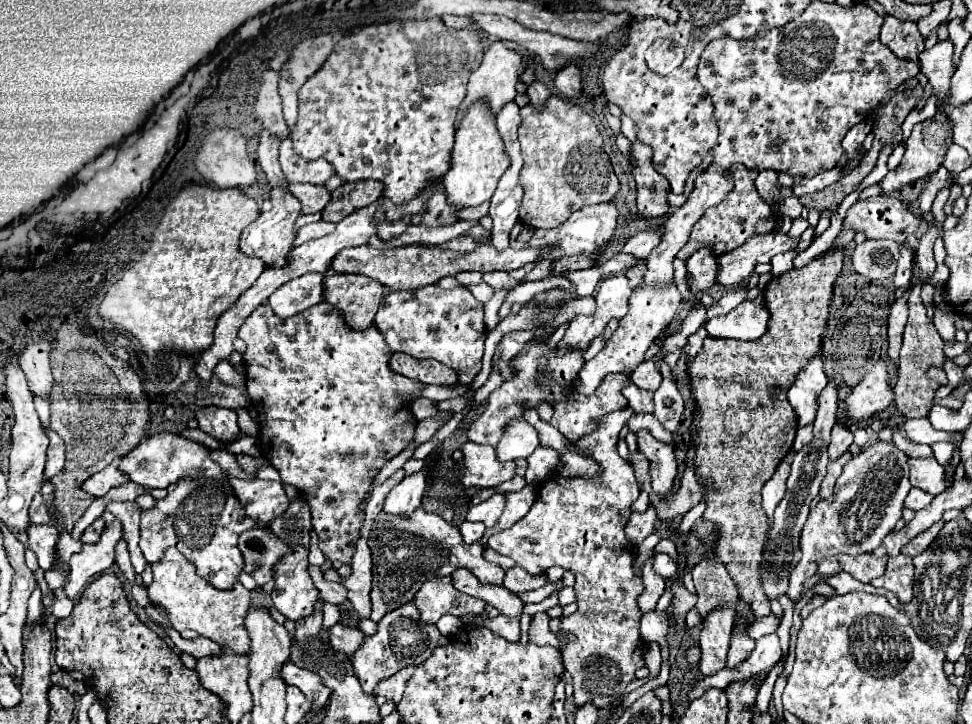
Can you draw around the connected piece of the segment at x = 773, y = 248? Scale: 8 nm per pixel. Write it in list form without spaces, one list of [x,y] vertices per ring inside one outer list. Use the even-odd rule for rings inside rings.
[[[778,228],[770,234],[752,236],[740,248],[720,256],[720,260],[718,260],[720,270],[718,270],[716,282],[722,286],[742,282],[754,272],[756,264],[770,262],[780,252],[794,250],[798,242],[800,242],[800,238],[792,238],[784,232],[780,232]]]

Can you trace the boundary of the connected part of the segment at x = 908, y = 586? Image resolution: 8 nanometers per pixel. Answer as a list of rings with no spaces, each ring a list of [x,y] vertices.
[[[898,554],[896,558],[890,558],[884,576],[872,580],[870,584],[894,592],[900,602],[910,602],[912,600],[912,586],[914,586],[912,558],[908,558],[904,554]]]

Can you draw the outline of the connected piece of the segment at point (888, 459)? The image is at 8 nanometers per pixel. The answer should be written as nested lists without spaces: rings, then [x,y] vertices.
[[[874,442],[864,448],[860,456],[852,458],[840,478],[836,480],[832,498],[820,500],[808,516],[800,536],[802,560],[790,574],[788,596],[792,602],[798,602],[804,590],[804,582],[816,574],[816,560],[824,556],[850,554],[858,556],[872,552],[880,546],[882,538],[890,534],[896,522],[902,516],[902,504],[912,484],[908,480],[908,456],[900,452],[890,442]]]

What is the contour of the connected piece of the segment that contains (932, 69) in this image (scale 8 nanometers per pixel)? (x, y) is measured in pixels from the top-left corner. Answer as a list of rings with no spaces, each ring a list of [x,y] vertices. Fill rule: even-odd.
[[[946,40],[946,42],[938,42],[930,50],[924,50],[918,58],[920,70],[930,80],[932,90],[938,92],[938,102],[942,102],[946,98],[948,88],[950,88],[950,78],[954,74],[952,52],[954,52],[952,42]]]

